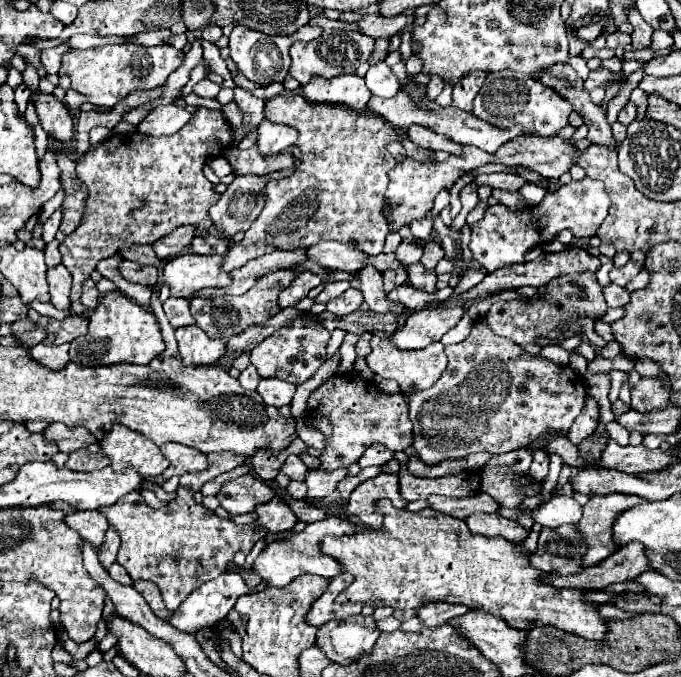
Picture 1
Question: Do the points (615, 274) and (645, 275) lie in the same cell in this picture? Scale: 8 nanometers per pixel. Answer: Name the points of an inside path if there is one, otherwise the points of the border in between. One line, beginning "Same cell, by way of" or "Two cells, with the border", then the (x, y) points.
Two cells, with the border (626, 287), (644, 267)

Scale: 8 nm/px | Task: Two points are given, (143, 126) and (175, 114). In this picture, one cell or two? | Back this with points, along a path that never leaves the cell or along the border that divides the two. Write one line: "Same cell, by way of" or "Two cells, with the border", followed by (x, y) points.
Same cell, by way of (159, 122)

